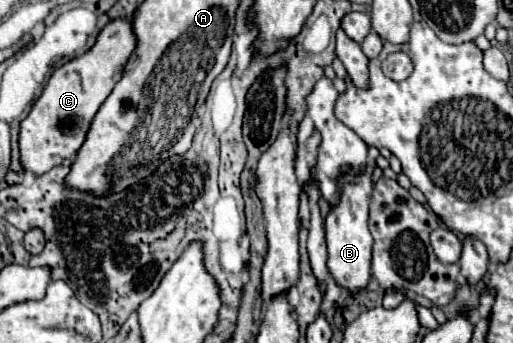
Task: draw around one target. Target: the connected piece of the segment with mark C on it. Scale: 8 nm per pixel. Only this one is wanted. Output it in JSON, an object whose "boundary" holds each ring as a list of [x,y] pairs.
{"boundary":[[[115,18],[101,30],[95,46],[89,52],[53,72],[31,112],[21,122],[19,148],[25,170],[39,176],[55,166],[71,164],[77,158],[93,116],[123,76],[123,68],[135,50],[137,36],[131,24],[133,18]]]}

